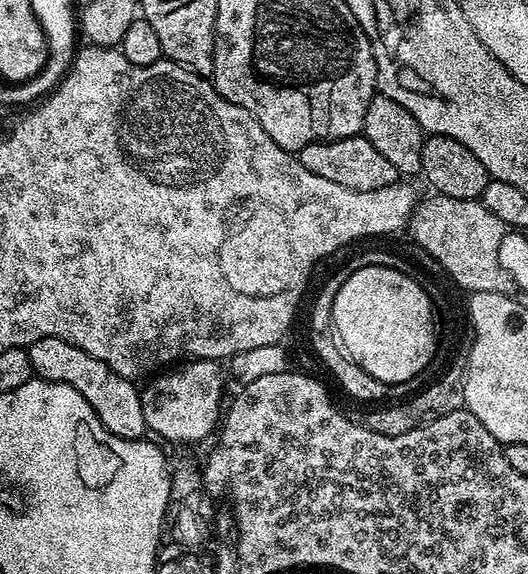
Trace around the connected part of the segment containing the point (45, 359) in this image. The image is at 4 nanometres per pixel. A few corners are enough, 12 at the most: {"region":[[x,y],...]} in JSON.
{"region":[[66,339],[27,350],[41,381],[74,387],[106,431],[145,436],[141,390]]}

